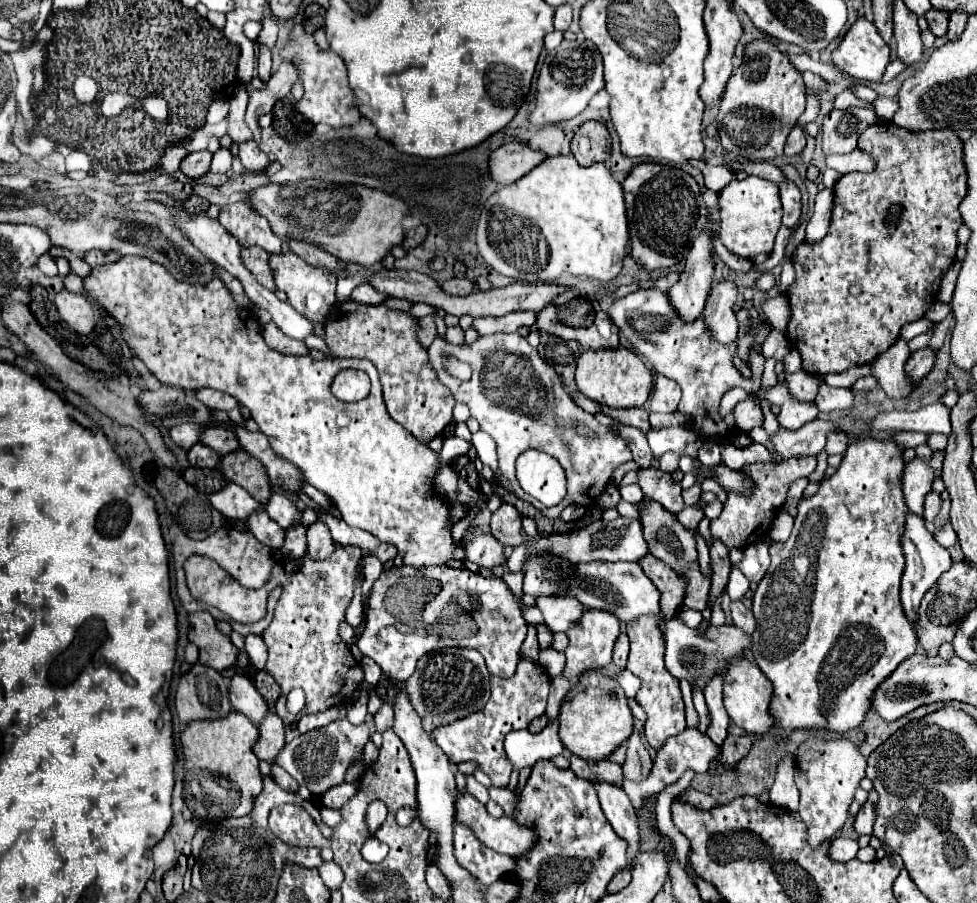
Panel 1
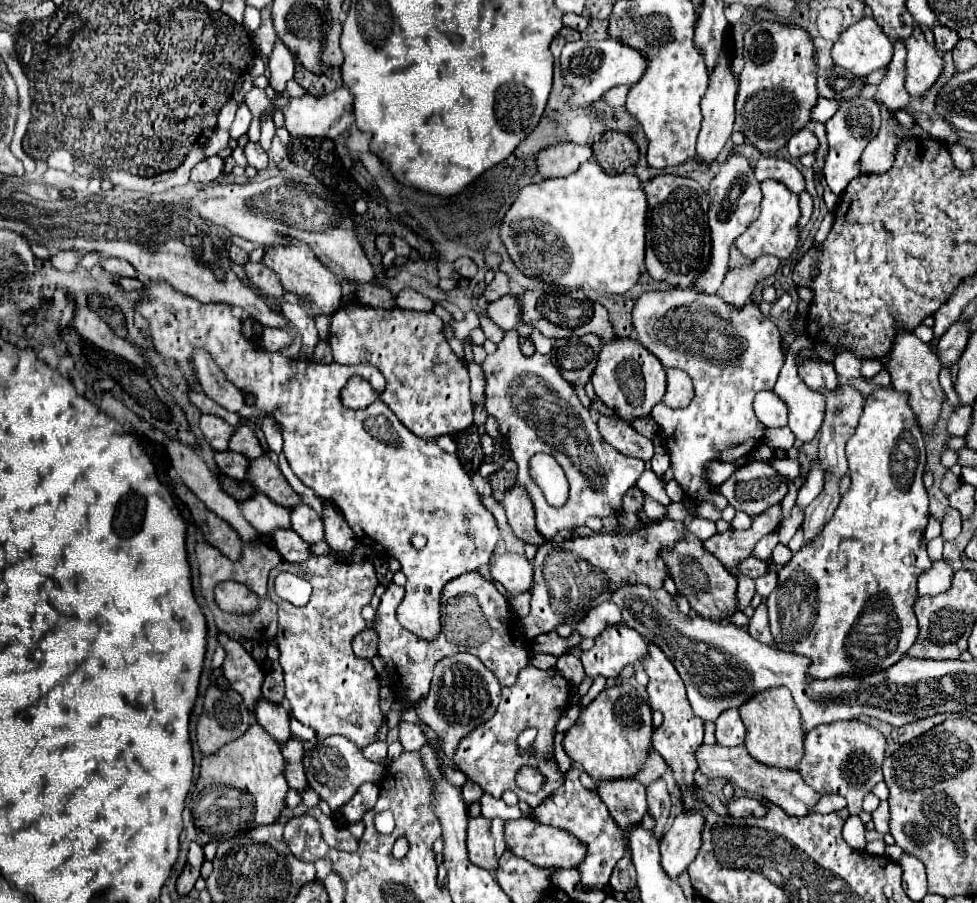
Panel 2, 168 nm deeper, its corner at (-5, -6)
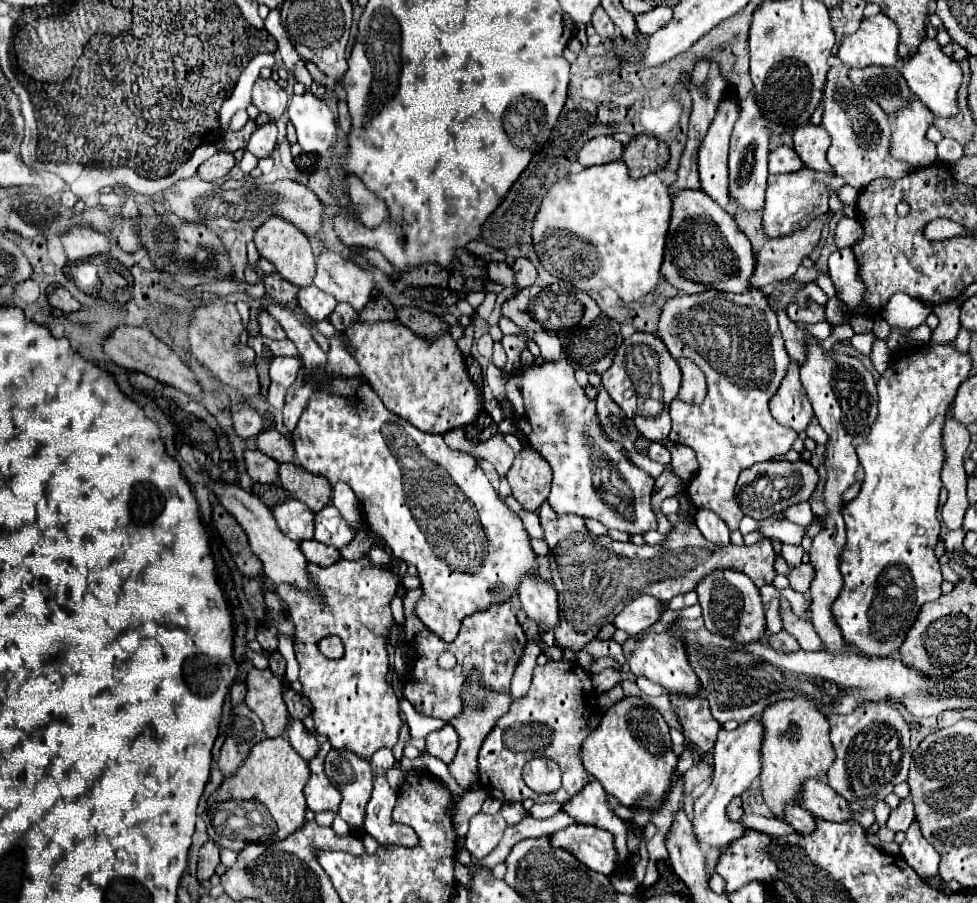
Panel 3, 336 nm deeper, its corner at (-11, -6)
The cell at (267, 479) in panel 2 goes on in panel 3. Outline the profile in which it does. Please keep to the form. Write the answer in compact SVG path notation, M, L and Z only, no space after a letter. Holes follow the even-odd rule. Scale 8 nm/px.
M279 464L279 482L289 496L307 504L313 512L321 510L329 502L331 484L295 464Z

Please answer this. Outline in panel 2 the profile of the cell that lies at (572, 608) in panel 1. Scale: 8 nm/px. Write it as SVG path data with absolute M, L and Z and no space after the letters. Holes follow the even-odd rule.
M603 602L601 606L589 610L589 614L575 626L575 630L585 638L595 638L607 626L615 626L615 624L623 624L619 606L615 606L613 602Z

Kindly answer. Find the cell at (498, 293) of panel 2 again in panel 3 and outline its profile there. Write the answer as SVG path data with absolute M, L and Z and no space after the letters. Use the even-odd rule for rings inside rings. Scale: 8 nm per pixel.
M517 258L515 264L513 264L513 272L515 272L515 284L513 284L515 290L533 286L533 282L535 282L535 278L537 278L535 266L533 266L527 258Z

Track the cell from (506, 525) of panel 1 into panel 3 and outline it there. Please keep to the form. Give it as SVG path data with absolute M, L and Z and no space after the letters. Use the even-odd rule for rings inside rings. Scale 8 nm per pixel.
M529 446L513 460L513 466L507 472L507 480L513 492L513 498L527 510L537 512L547 500L551 486L551 470L543 458Z

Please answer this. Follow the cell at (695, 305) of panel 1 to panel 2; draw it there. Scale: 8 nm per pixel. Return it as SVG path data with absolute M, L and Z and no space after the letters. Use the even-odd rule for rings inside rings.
M733 150L729 154L729 158L719 164L719 172L711 180L711 186L709 186L709 202L711 202L711 208L709 208L709 226L711 226L713 252L711 252L711 262L709 262L707 270L693 284L695 290L707 292L707 294L717 294L719 292L721 282L725 278L725 272L727 272L731 244L759 216L759 202L763 198L759 186L761 186L761 182L755 178L753 166L739 152Z

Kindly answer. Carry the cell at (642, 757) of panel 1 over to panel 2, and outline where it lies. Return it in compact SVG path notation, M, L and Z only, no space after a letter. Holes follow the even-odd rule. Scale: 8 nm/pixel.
M657 780L651 786L647 786L647 802L649 802L649 814L655 820L655 828L653 828L655 840L661 842L671 812L671 798L663 780Z

